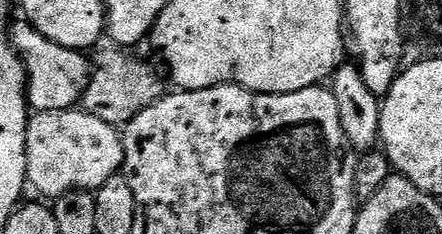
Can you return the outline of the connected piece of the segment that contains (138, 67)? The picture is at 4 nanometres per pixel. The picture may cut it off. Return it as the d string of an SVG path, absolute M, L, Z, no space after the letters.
M100 48L94 54L96 57L93 57L91 82L85 91L81 105L89 115L97 119L105 119L105 123L110 125L122 127L130 123L133 115L145 111L145 107L160 101L165 95L165 88L163 89L163 81L159 78L158 71L149 62L130 57L127 54L130 52L122 48L110 48Z

